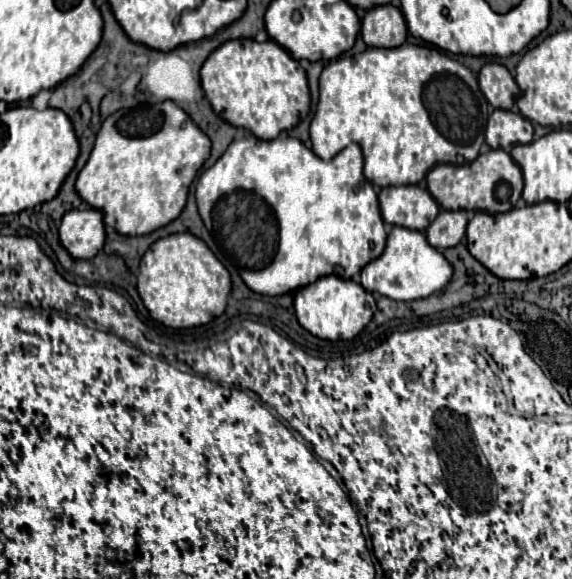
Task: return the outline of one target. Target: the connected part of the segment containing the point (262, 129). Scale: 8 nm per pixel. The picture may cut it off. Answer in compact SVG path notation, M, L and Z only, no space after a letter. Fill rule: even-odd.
M251 38L221 44L201 66L201 86L219 118L251 130L261 140L275 140L309 114L309 86L305 70L277 42L255 42Z

